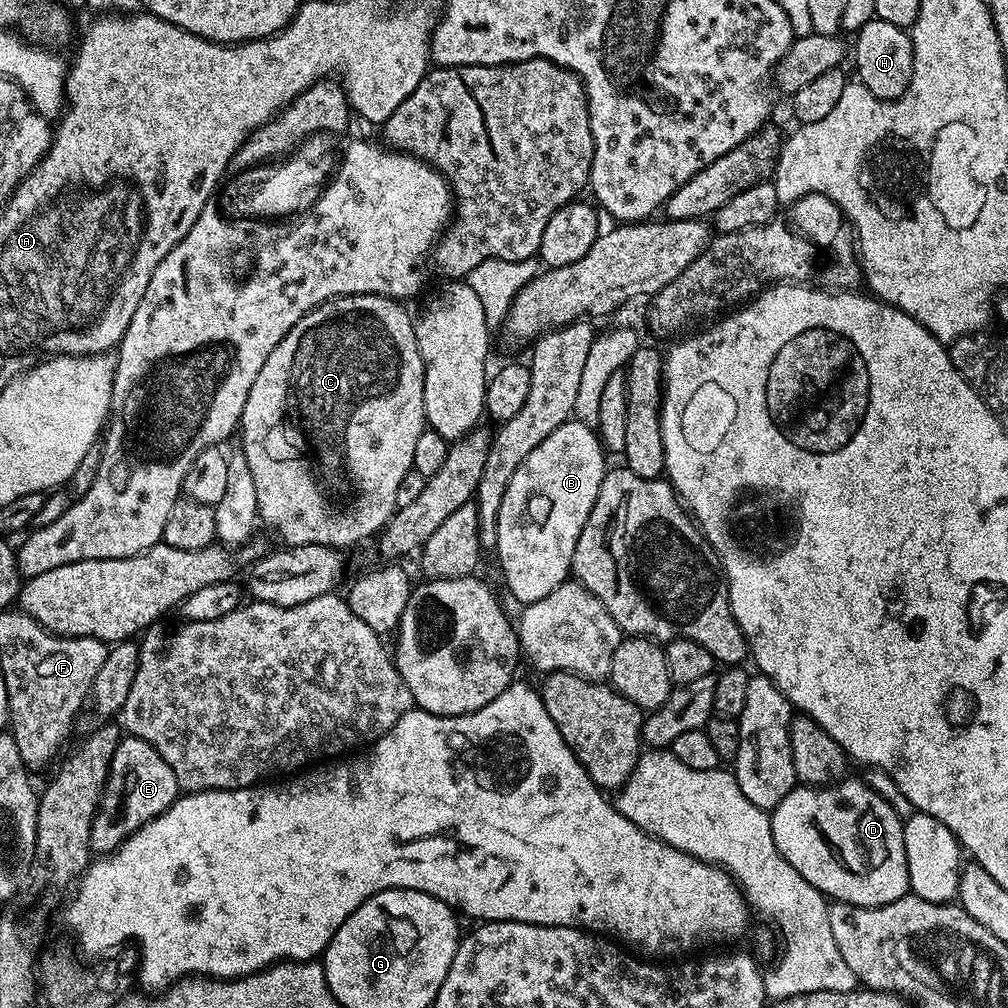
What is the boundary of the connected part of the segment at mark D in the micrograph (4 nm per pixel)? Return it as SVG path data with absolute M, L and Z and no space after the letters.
M843 778L828 787L797 786L792 788L790 794L786 794L786 798L782 798L782 802L778 802L778 806L771 809L770 812L774 846L778 846L778 854L782 854L782 858L786 858L786 862L790 866L794 866L794 870L798 870L798 874L802 874L802 878L806 878L806 882L818 889L824 897L831 898L841 904L852 904L856 908L877 908L907 896L910 892L908 859L906 858L906 846L904 845L904 820L896 813L894 806L890 806L890 802L886 802L886 798L877 794L868 784L864 783L863 779L850 779Z

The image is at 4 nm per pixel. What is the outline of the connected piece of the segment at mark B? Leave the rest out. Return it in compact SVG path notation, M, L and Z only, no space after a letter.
M573 418L558 426L542 446L534 446L522 466L514 470L514 478L510 478L510 486L506 486L506 498L502 498L502 510L498 510L498 542L494 553L495 559L500 559L507 595L518 598L524 605L533 604L569 579L574 546L578 546L582 526L586 526L586 518L590 518L590 510L602 486L606 471L604 459L606 453L599 435L589 425Z

